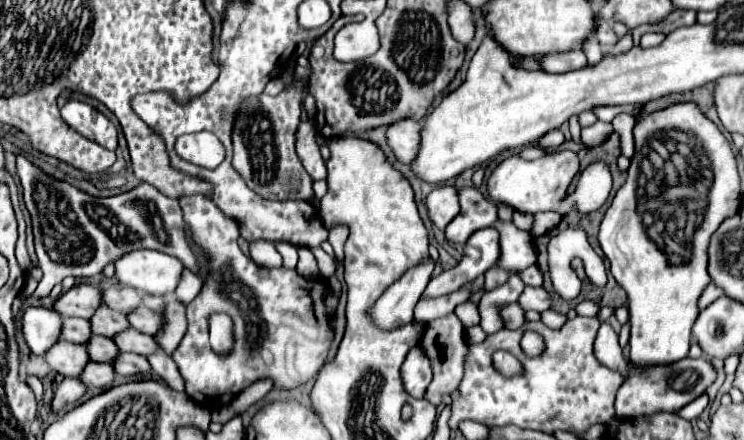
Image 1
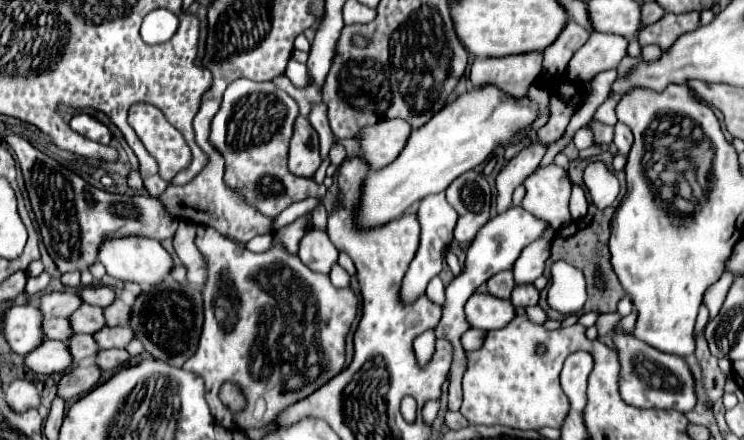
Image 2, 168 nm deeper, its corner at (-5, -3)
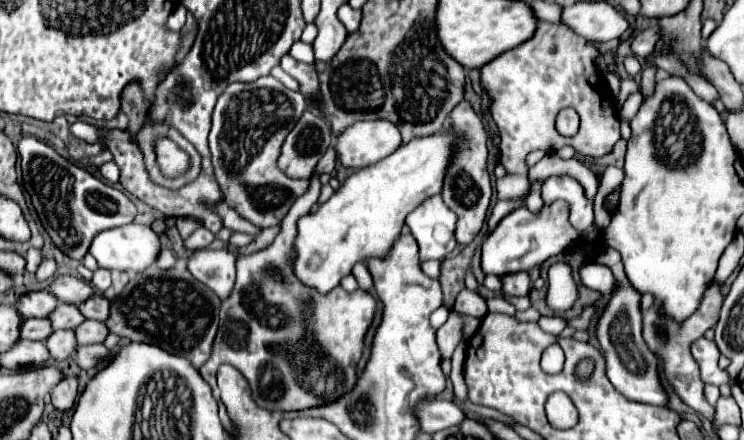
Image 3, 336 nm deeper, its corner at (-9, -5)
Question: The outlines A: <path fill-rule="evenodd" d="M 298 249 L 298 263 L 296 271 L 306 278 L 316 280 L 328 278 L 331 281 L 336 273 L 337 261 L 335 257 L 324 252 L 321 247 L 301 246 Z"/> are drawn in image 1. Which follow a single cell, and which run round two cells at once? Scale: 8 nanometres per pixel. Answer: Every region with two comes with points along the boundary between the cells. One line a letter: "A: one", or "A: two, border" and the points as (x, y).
A: two, border (311, 247), (310, 250), (316, 260), (320, 277)

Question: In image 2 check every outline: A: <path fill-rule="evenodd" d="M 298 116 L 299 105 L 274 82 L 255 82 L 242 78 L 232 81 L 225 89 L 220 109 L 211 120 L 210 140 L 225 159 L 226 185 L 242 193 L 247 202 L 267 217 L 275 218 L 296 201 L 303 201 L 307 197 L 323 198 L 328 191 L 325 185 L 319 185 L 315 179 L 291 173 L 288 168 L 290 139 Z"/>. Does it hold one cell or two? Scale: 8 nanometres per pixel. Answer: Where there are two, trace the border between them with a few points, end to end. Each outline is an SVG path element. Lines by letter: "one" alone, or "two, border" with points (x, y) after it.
A: one

